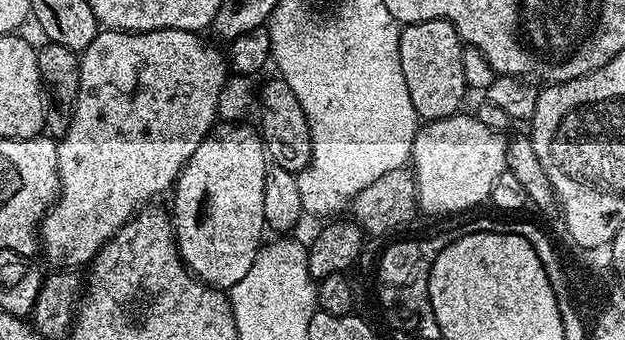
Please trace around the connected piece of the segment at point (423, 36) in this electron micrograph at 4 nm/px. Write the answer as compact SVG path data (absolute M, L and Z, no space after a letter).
M427 20L401 27L398 58L402 58L402 75L406 77L406 90L410 90L410 102L414 102L421 121L441 120L461 111L464 92L469 91L466 74L462 74L463 49L456 27L449 20Z

